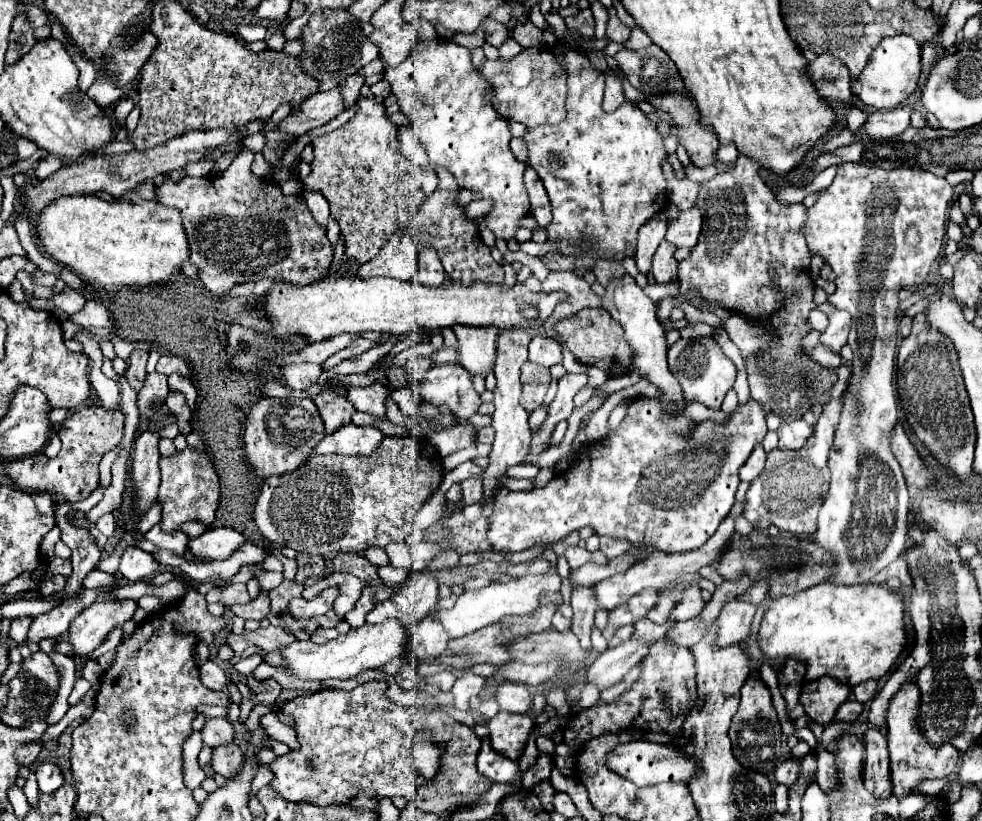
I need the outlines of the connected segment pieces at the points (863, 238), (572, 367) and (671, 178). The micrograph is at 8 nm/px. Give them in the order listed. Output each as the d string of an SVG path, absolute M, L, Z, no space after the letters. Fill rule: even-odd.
M844 163L828 189L808 209L808 247L820 253L836 273L836 291L828 303L846 309L852 315L852 329L848 345L852 347L852 367L848 387L842 395L842 413L836 427L834 443L828 455L830 489L818 515L818 531L814 535L820 545L828 547L836 561L836 573L830 581L838 585L868 583L872 577L890 565L902 553L906 541L918 535L918 523L908 521L908 487L896 455L892 453L892 431L898 423L898 403L894 389L896 373L896 347L898 347L898 291L902 287L920 285L926 281L932 265L940 259L946 237L946 223L954 199L954 189L946 179L930 171L910 169L876 169L862 163Z
M564 349L564 361L562 365L566 367L566 371L572 371L572 373L584 373L586 367L584 365L578 365L578 361L572 357L572 353L568 353L568 349Z
M664 159L662 163L662 173L666 177L666 191L668 191L668 197L674 205L678 205L680 209L690 209L694 207L694 201L696 201L696 193L698 193L698 183L692 183L690 179L678 179L674 175L674 169L670 165L668 159Z

